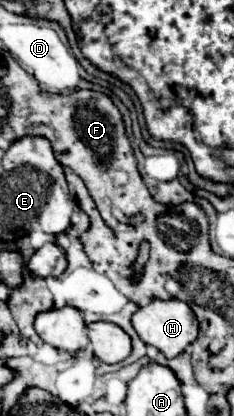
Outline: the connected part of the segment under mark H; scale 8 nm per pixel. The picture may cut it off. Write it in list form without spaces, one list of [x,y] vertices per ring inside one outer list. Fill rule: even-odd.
[[[154,298],[148,306],[142,306],[142,308],[138,308],[134,312],[132,324],[134,324],[138,336],[142,338],[142,342],[146,342],[148,346],[158,348],[168,358],[174,358],[180,352],[184,352],[184,348],[188,344],[192,344],[196,340],[196,336],[198,336],[196,314],[190,310],[190,306],[186,302],[182,302],[178,298],[168,298],[168,300]]]

